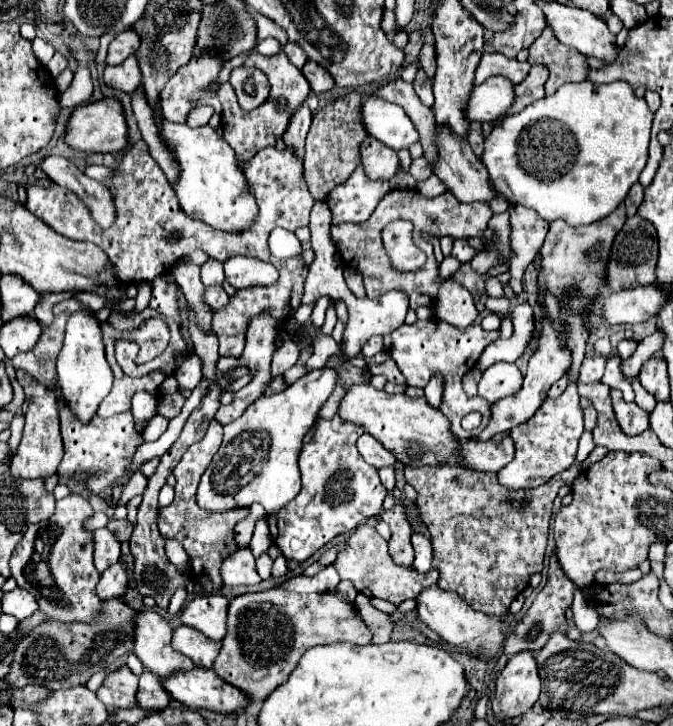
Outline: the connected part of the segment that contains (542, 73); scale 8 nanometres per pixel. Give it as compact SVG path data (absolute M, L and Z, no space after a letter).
M533 65L529 77L521 85L517 85L517 89L515 89L517 101L513 103L513 109L509 109L507 115L519 113L529 103L533 103L537 99L543 99L545 97L545 81L547 79L549 79L549 69L545 65Z

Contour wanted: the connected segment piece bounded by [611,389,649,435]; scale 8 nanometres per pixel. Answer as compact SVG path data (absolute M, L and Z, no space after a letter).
M611 389L611 397L617 421L625 435L639 435L649 429L649 413L645 409L641 409L637 403L625 403L619 389Z

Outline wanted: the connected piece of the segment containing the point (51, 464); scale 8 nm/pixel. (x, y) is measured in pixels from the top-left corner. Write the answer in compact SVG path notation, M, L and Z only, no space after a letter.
M17 371L17 381L25 389L29 399L29 407L25 413L25 429L21 445L17 447L15 457L11 459L11 475L17 479L47 479L57 473L57 467L63 459L63 441L59 433L59 419L57 419L57 395L49 391L41 383L37 383L31 375Z

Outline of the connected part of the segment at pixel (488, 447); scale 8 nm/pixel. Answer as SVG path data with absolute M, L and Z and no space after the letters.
M505 437L501 443L493 441L463 441L461 453L465 455L465 465L477 471L499 471L509 461L513 461L515 445L511 437Z

